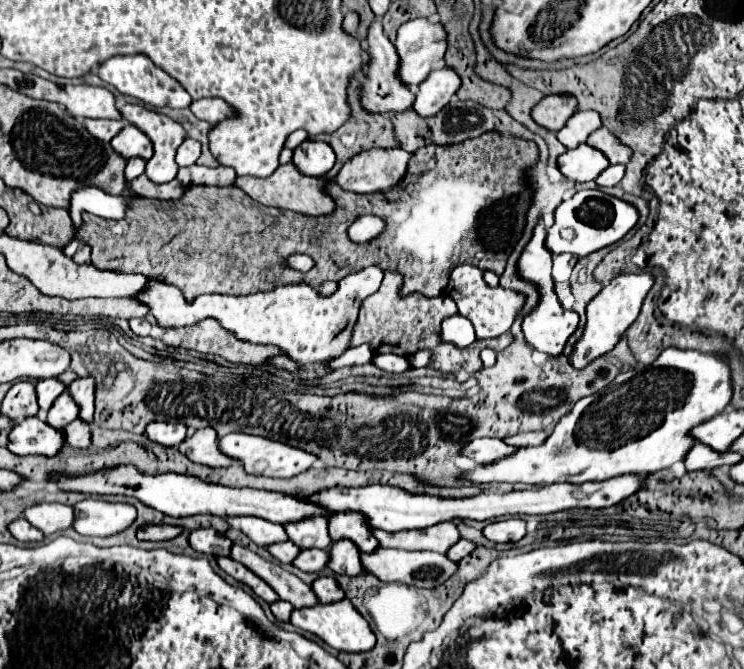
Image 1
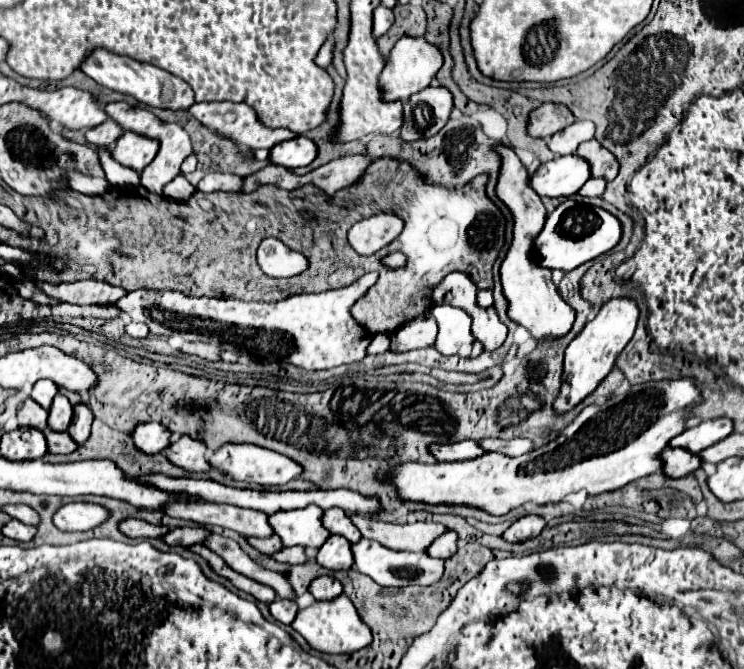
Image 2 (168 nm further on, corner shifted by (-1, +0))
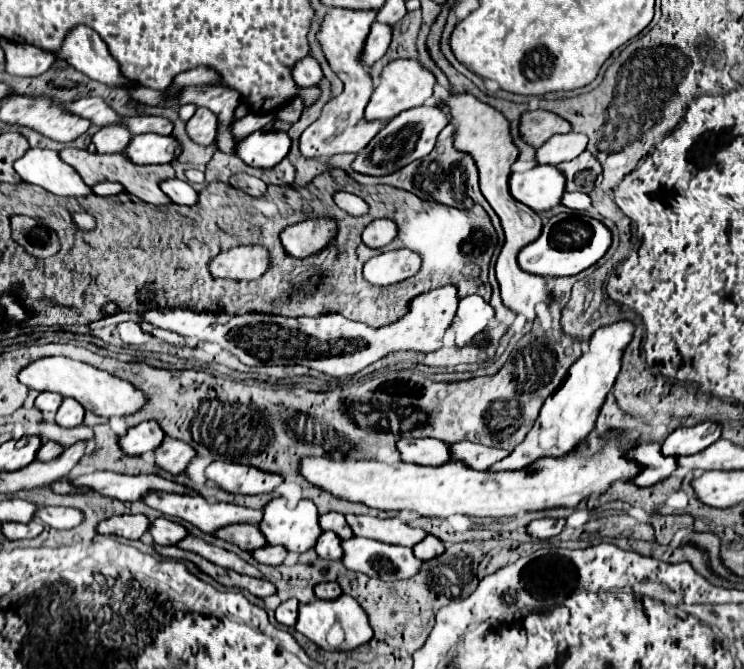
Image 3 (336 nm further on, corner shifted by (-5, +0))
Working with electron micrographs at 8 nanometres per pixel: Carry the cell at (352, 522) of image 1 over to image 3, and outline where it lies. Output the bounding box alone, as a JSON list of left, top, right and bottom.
[320,512,354,540]

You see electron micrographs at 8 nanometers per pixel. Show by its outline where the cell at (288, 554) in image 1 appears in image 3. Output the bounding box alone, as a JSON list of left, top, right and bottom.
[216,524,266,552]

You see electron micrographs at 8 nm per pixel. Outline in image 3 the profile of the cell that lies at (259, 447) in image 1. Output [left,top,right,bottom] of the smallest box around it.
[206,460,284,494]

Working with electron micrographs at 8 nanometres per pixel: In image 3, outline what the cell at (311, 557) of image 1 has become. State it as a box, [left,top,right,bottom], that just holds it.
[252,546,288,566]

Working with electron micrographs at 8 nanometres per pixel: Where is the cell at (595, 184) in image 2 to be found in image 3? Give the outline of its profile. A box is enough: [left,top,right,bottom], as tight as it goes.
[562,192,592,212]

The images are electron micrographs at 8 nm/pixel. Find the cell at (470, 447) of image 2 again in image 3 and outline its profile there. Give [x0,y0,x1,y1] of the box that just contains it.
[398,438,450,466]

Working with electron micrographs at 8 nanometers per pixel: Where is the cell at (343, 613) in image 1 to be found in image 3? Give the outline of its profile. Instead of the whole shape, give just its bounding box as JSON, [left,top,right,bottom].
[296,594,372,652]

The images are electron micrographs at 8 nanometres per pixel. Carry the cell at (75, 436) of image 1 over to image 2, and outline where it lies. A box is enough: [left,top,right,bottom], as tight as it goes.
[44,430,78,454]

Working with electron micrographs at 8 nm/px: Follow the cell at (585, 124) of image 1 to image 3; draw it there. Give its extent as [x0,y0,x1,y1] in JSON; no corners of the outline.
[536,132,588,164]

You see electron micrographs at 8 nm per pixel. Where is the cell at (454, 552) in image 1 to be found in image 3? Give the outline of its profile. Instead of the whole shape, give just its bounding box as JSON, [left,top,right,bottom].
[414,536,446,560]

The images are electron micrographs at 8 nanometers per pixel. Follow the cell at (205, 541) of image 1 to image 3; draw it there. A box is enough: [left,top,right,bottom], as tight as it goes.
[150,518,188,546]

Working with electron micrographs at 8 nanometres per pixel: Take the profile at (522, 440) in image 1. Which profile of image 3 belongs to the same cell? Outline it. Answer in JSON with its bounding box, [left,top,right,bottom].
[450,442,510,470]

